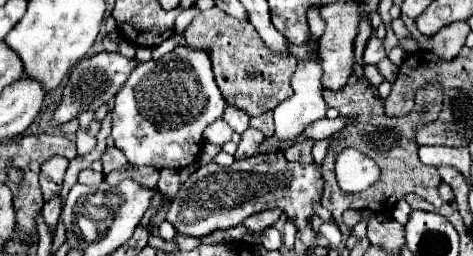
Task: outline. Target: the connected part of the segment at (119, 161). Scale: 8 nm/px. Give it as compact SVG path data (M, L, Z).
M107 148L107 152L103 154L102 158L103 172L109 174L111 170L121 170L121 168L131 168L129 160L121 154L121 150L117 148Z

